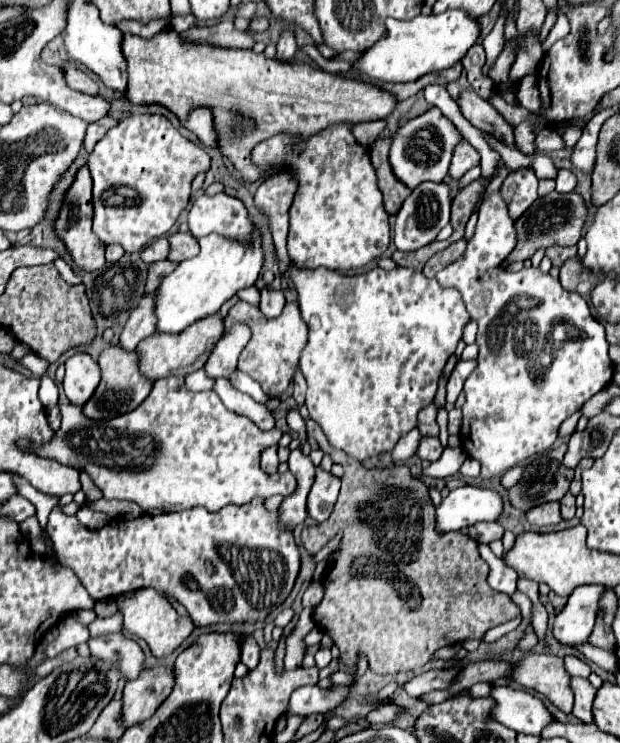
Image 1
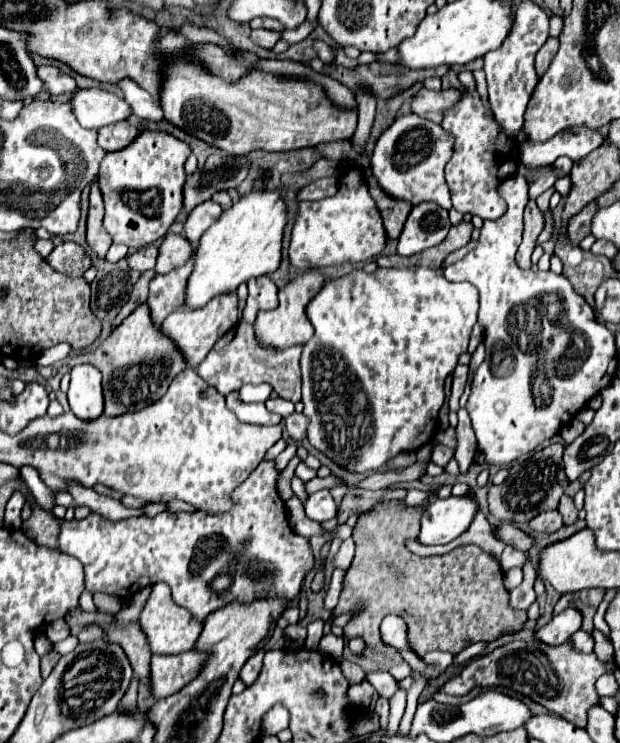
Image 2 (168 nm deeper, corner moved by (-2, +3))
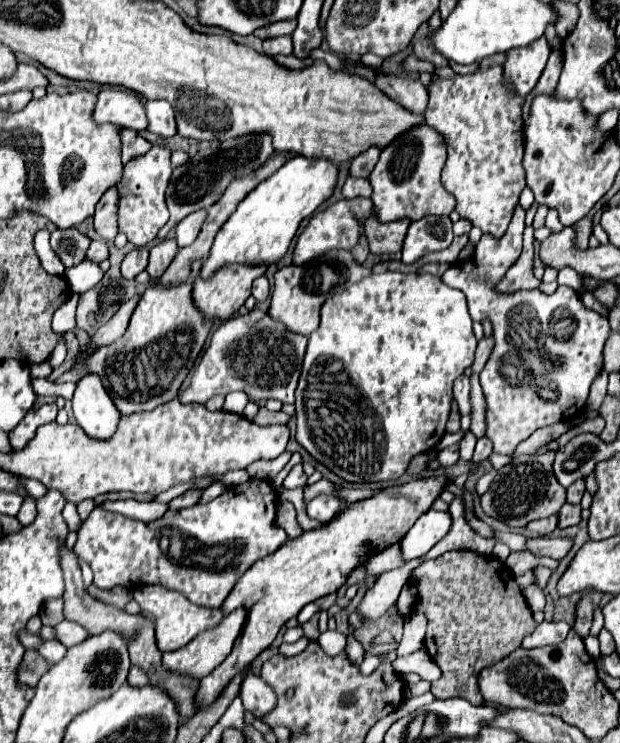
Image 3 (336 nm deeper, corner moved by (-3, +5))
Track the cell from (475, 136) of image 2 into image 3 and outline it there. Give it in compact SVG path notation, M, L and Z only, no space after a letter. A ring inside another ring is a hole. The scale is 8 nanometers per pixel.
M501 65L481 69L471 75L437 79L429 89L425 123L439 131L447 143L447 163L443 167L443 187L457 199L455 211L481 227L483 233L501 237L525 187L523 159L523 99L511 95L501 83Z

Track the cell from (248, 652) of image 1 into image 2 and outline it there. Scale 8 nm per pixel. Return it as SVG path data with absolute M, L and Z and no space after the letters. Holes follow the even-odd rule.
M260 649L260 651L256 651L256 655L252 655L252 657L246 661L246 665L242 667L240 679L242 679L242 683L244 683L246 687L250 687L250 685L256 681L258 673L260 673L260 667L262 667L262 657L264 657L264 651Z

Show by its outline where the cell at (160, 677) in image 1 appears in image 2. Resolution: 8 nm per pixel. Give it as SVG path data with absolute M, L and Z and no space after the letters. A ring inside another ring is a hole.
M190 649L180 655L152 655L152 695L156 699L162 699L180 691L184 685L188 685L188 681L192 681L200 673L206 659L208 655L196 649Z

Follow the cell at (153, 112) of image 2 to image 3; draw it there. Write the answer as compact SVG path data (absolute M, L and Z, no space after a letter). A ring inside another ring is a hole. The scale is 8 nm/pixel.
M155 99L145 103L145 113L149 121L149 131L161 135L161 137L171 137L175 135L175 115L171 105L165 99Z

